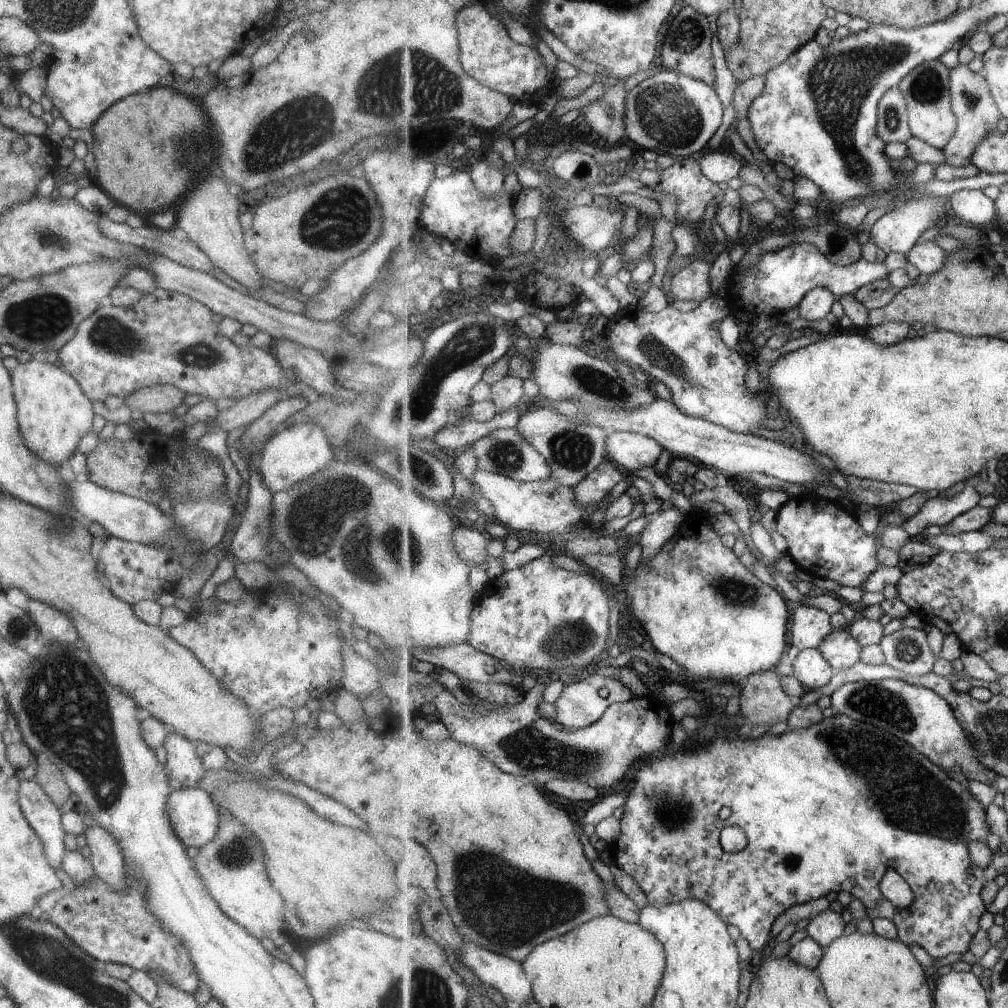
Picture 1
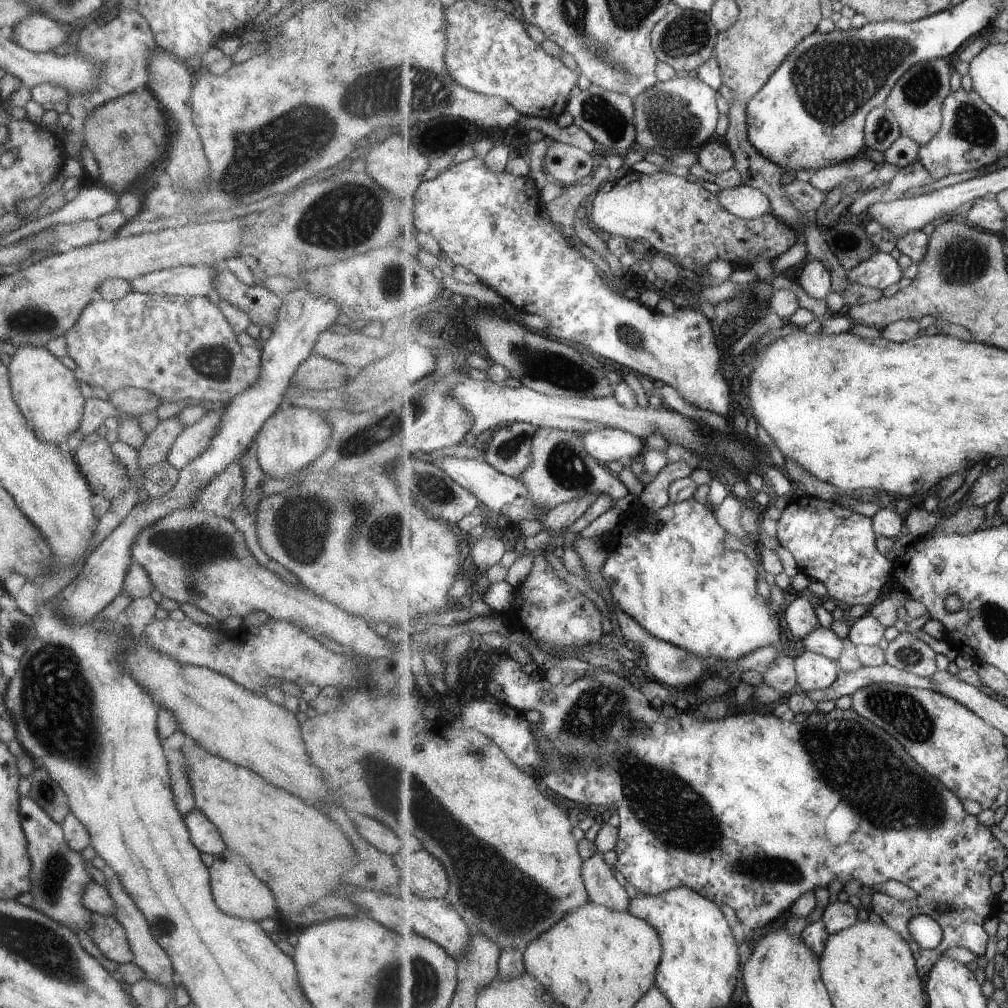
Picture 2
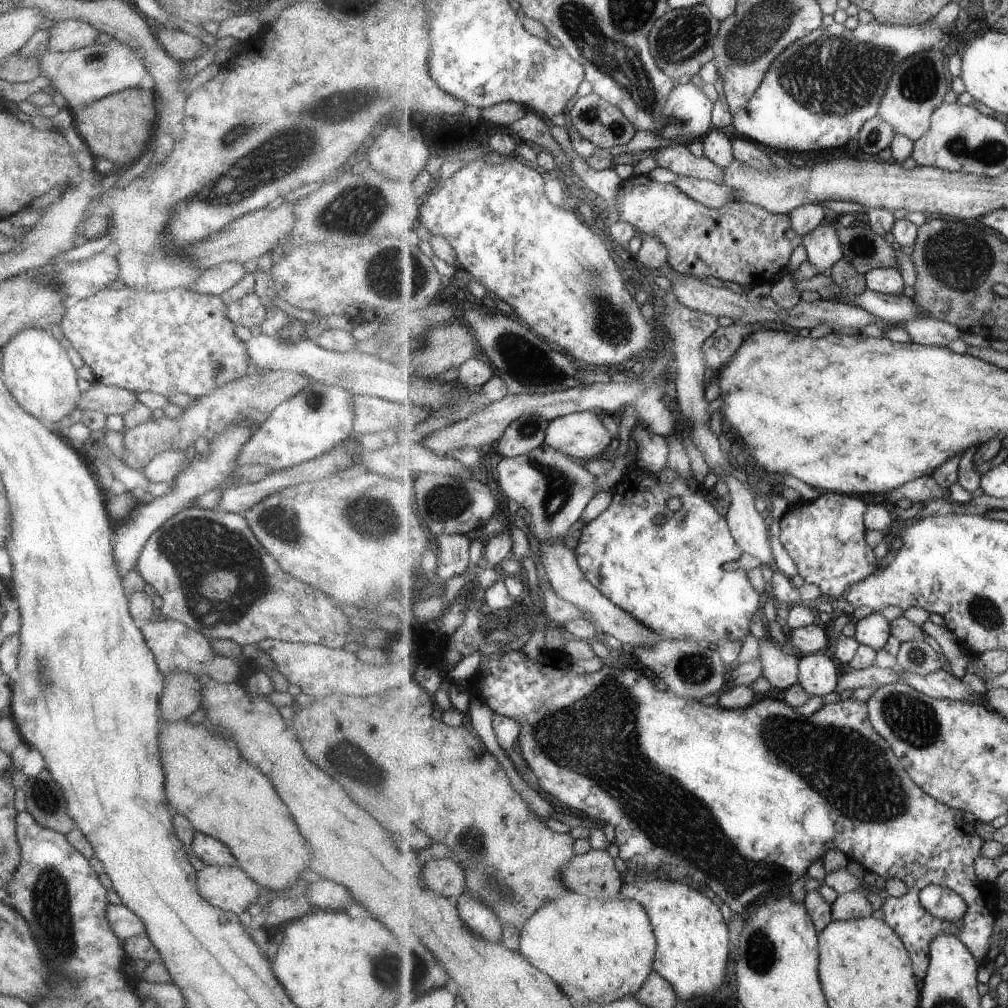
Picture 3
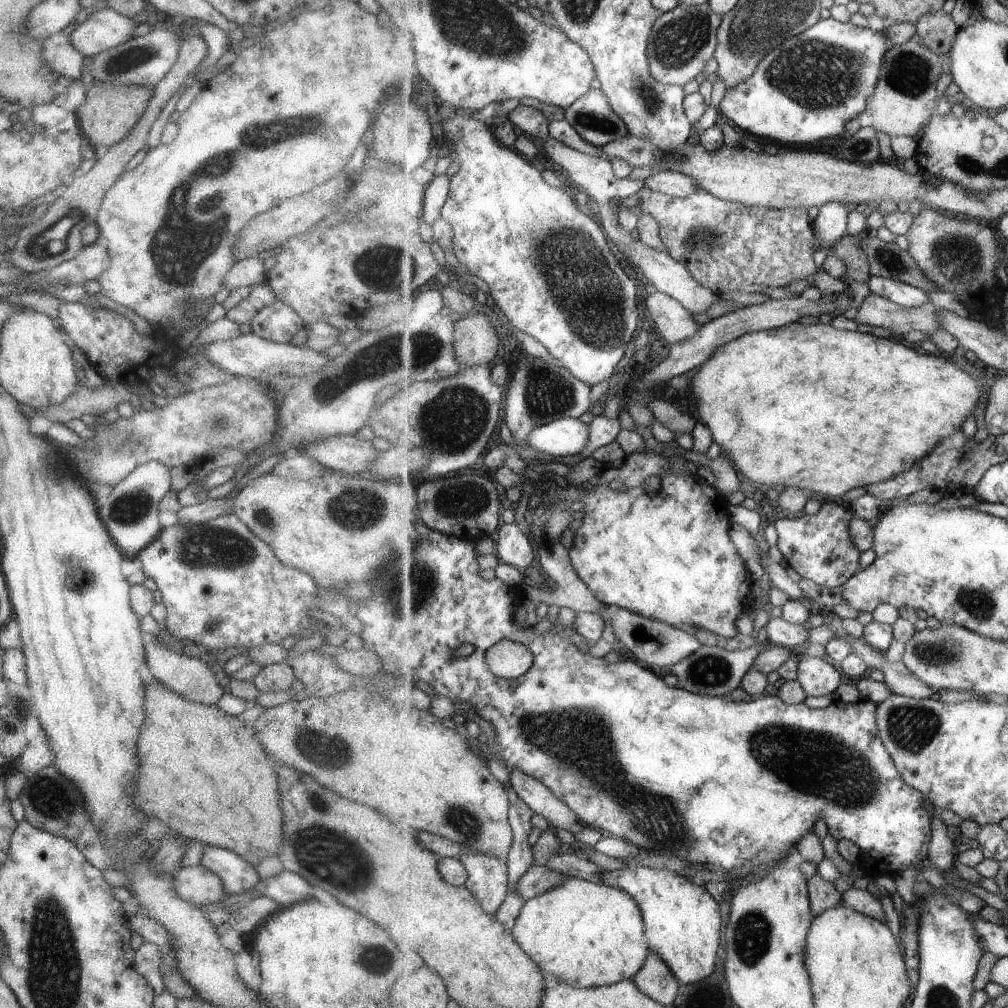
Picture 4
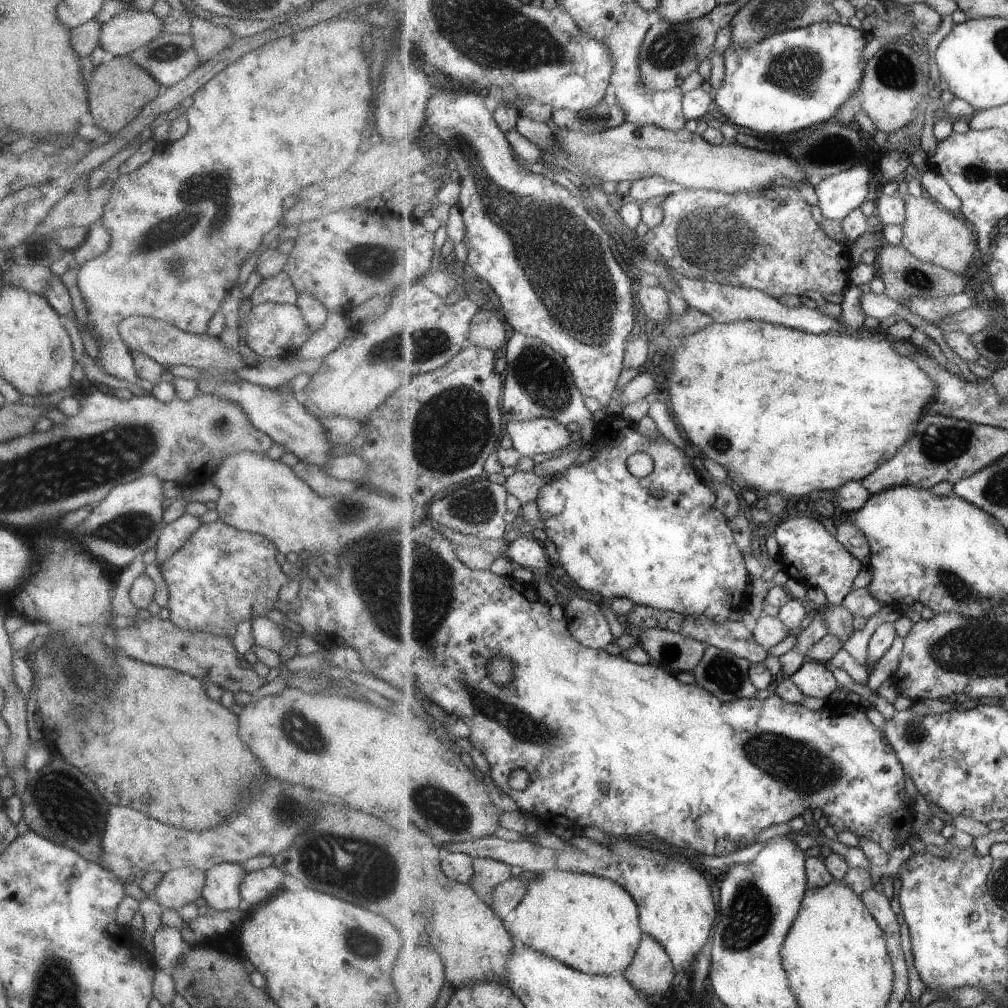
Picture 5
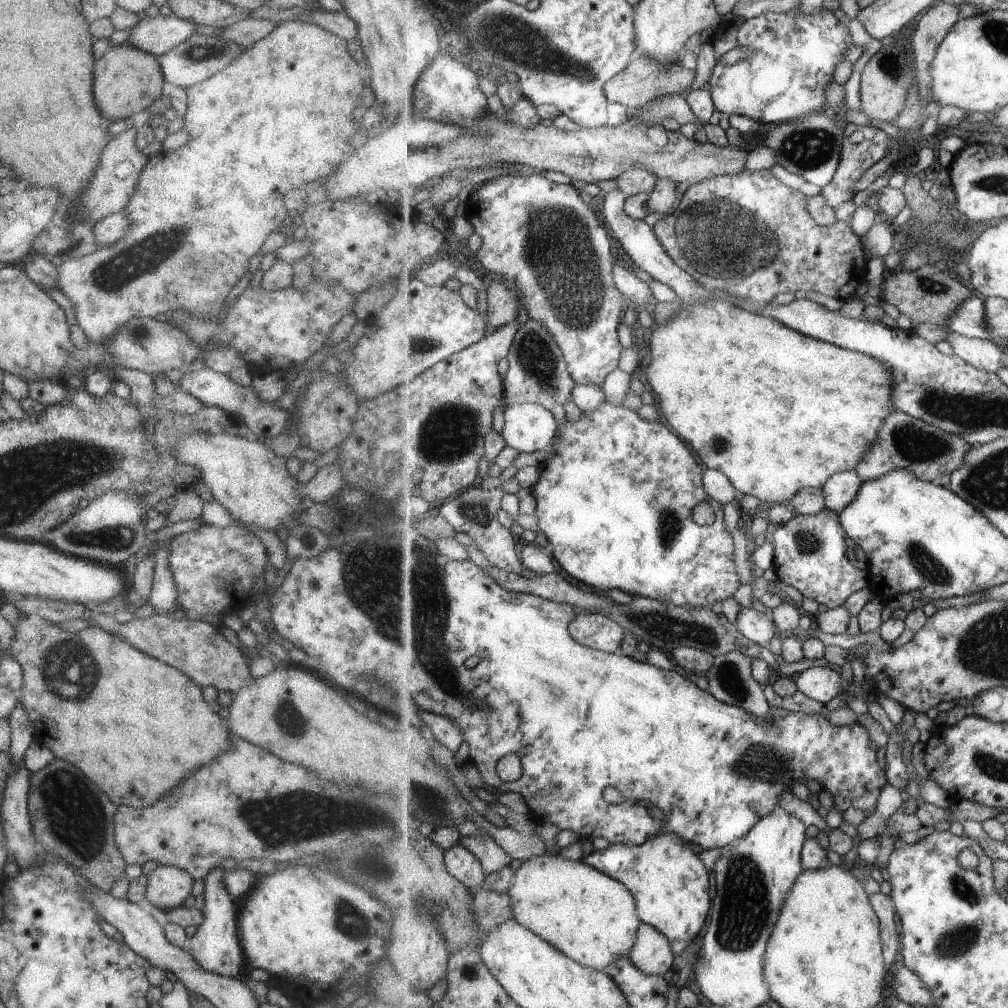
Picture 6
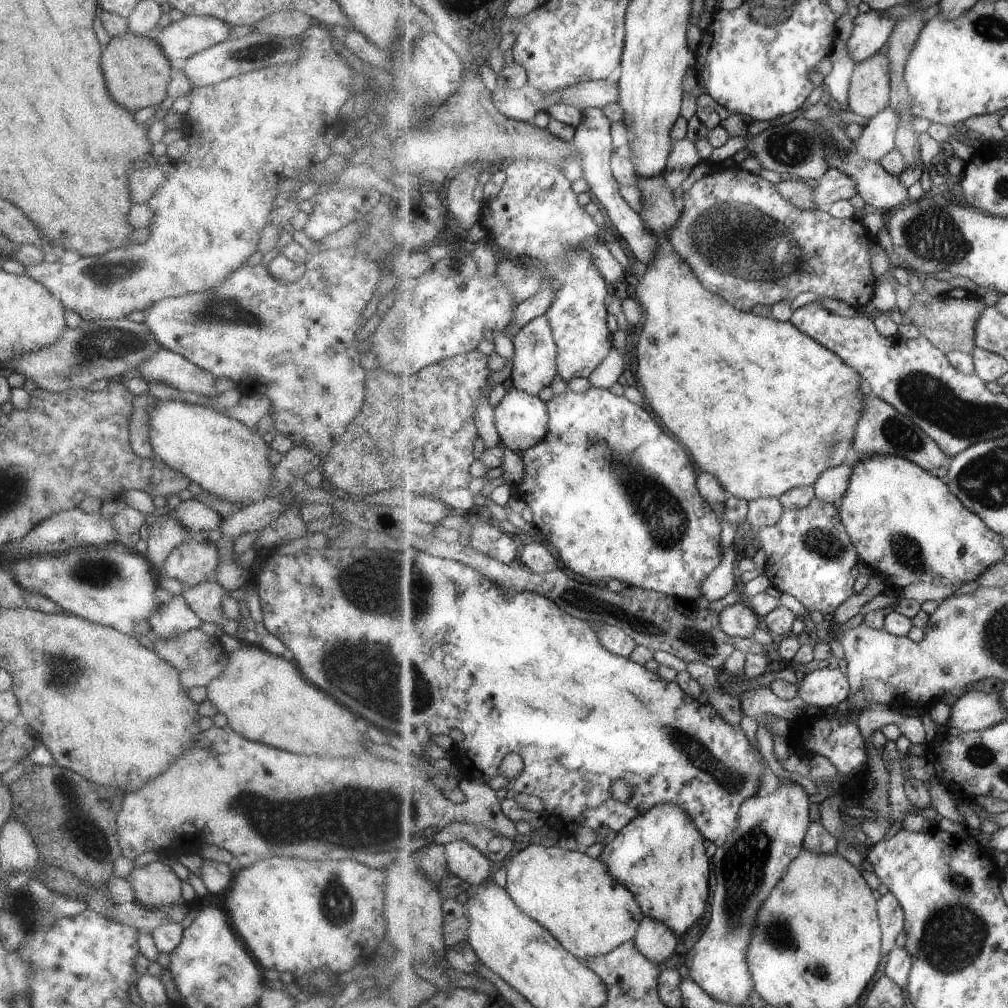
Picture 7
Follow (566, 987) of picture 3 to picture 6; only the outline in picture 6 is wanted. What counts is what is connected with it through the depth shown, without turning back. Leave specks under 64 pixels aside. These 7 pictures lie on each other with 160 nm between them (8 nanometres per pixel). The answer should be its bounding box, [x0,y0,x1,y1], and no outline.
[508,853,642,972]

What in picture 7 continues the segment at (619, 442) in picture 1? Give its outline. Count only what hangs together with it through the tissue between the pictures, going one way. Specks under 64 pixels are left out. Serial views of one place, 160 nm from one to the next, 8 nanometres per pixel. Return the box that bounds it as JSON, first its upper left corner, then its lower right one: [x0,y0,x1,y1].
[495,387,550,453]

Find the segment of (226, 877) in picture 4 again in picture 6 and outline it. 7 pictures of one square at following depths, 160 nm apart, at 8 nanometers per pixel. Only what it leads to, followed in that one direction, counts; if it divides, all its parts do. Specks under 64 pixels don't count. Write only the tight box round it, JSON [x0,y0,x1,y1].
[187,867,247,978]

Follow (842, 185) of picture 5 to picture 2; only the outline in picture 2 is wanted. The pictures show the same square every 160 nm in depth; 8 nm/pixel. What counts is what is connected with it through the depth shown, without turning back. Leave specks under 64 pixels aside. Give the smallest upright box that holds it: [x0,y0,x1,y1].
[799,254,832,300]

